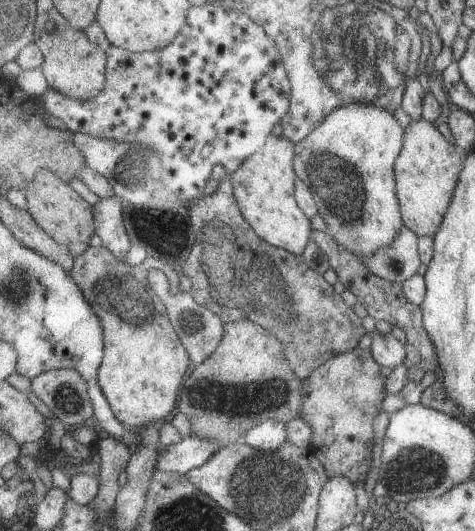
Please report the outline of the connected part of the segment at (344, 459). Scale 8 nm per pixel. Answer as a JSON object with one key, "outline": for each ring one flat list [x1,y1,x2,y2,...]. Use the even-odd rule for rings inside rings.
{"outline":[[357,347,330,358,303,381,301,418,312,428,311,449,322,460,330,477,342,475,354,484,367,480,375,446,373,424,389,395,381,367,370,349]]}

